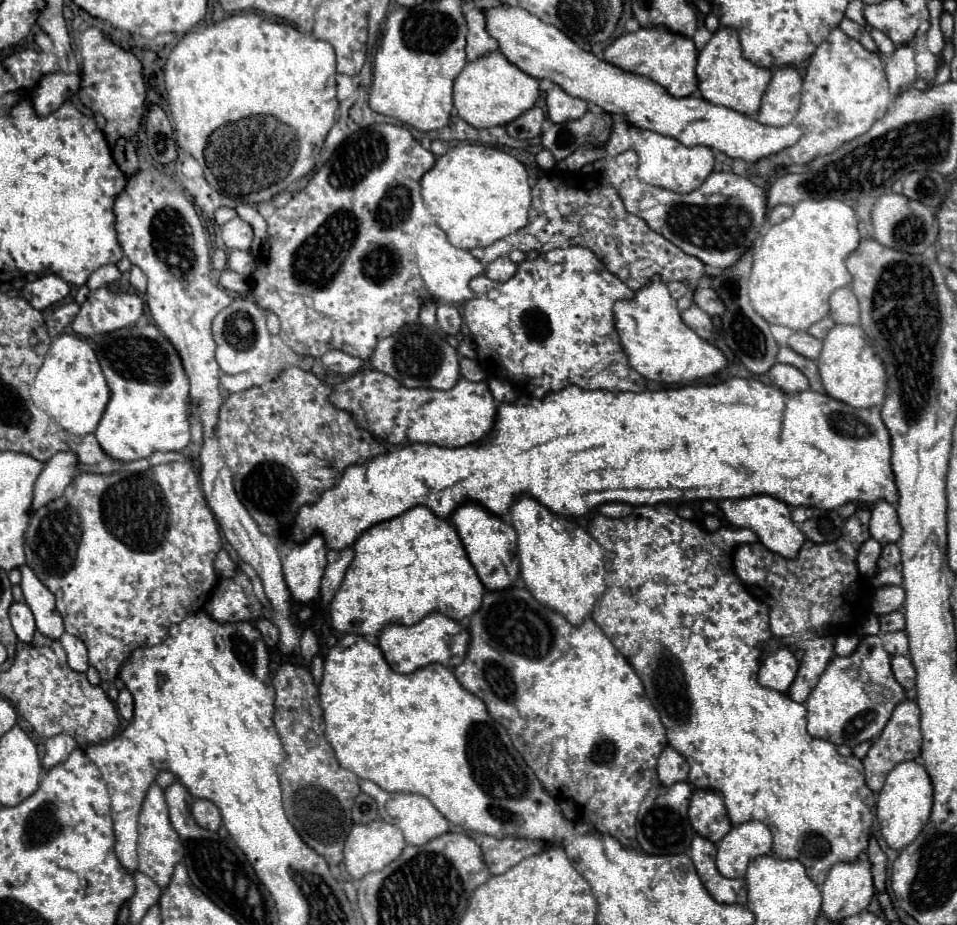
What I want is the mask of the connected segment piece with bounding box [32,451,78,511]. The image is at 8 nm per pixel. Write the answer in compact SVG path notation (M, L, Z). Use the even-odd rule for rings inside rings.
M62 451L56 453L50 461L46 461L44 471L40 473L36 487L34 487L34 503L32 503L32 511L44 507L46 503L58 499L66 485L74 479L74 475L78 473L76 469L78 459L74 453L70 451Z

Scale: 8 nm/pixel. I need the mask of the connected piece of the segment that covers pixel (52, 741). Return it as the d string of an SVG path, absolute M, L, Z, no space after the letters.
M60 733L60 735L50 737L46 741L46 755L42 759L42 767L48 771L54 765L60 765L62 761L66 761L66 757L70 757L70 753L76 747L78 747L78 743L74 741L74 737L66 735L66 733Z

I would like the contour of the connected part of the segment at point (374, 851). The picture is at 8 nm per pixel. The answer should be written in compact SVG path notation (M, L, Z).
M382 819L366 825L352 825L344 843L344 865L352 879L362 879L366 873L384 869L396 861L406 841L402 831Z

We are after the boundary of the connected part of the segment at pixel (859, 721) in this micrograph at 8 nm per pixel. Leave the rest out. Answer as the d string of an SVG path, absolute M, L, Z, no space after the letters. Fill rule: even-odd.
M864 637L858 645L858 649L848 657L834 657L828 665L828 669L822 673L818 685L810 693L806 701L808 709L808 733L818 739L826 739L834 745L848 745L856 747L864 741L870 741L876 737L884 725L888 723L894 707L904 699L904 689L898 685L898 681L892 675L890 669L890 655L882 649L878 637Z

